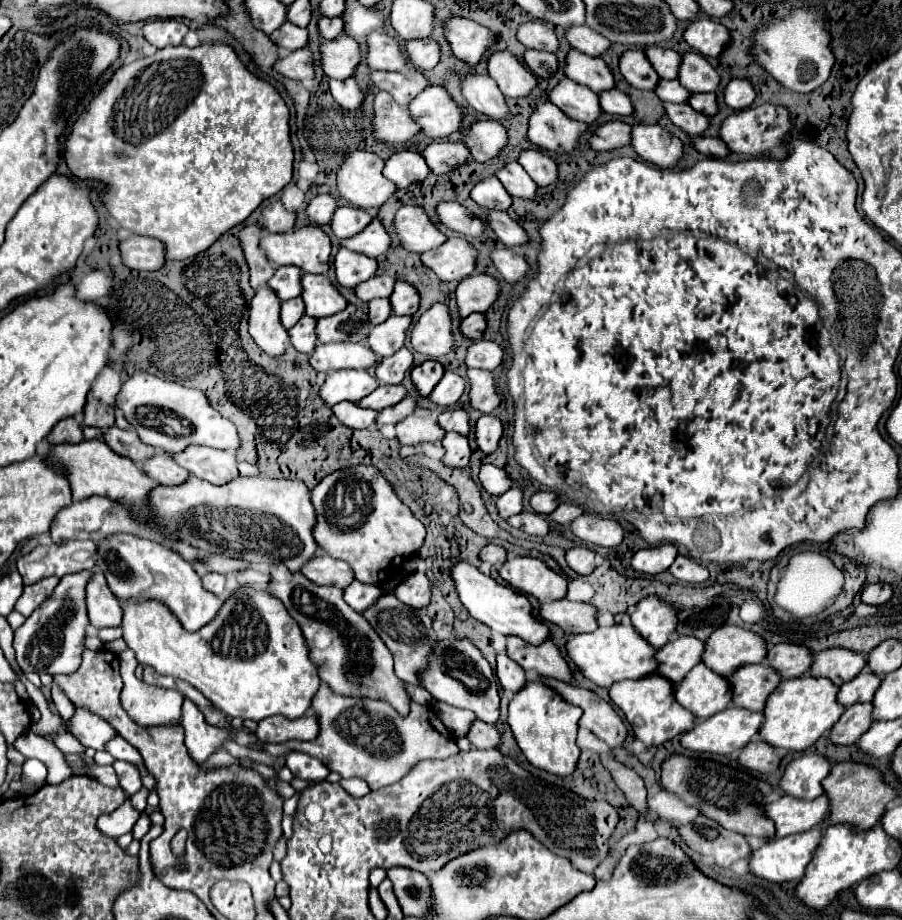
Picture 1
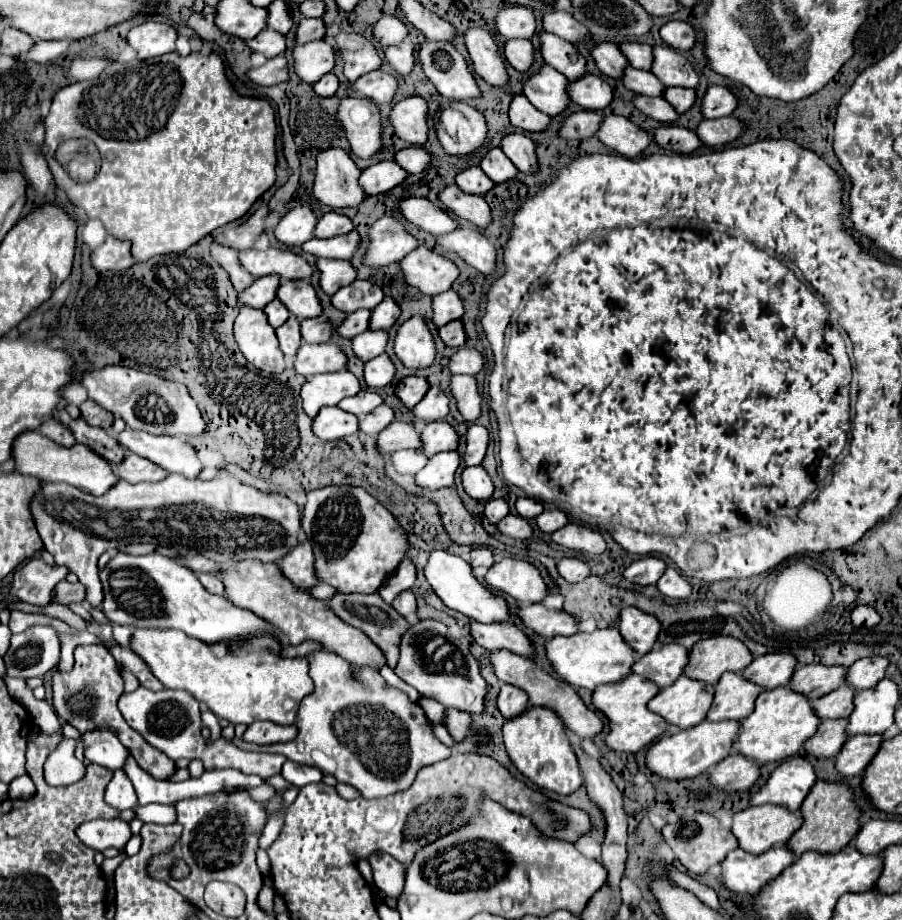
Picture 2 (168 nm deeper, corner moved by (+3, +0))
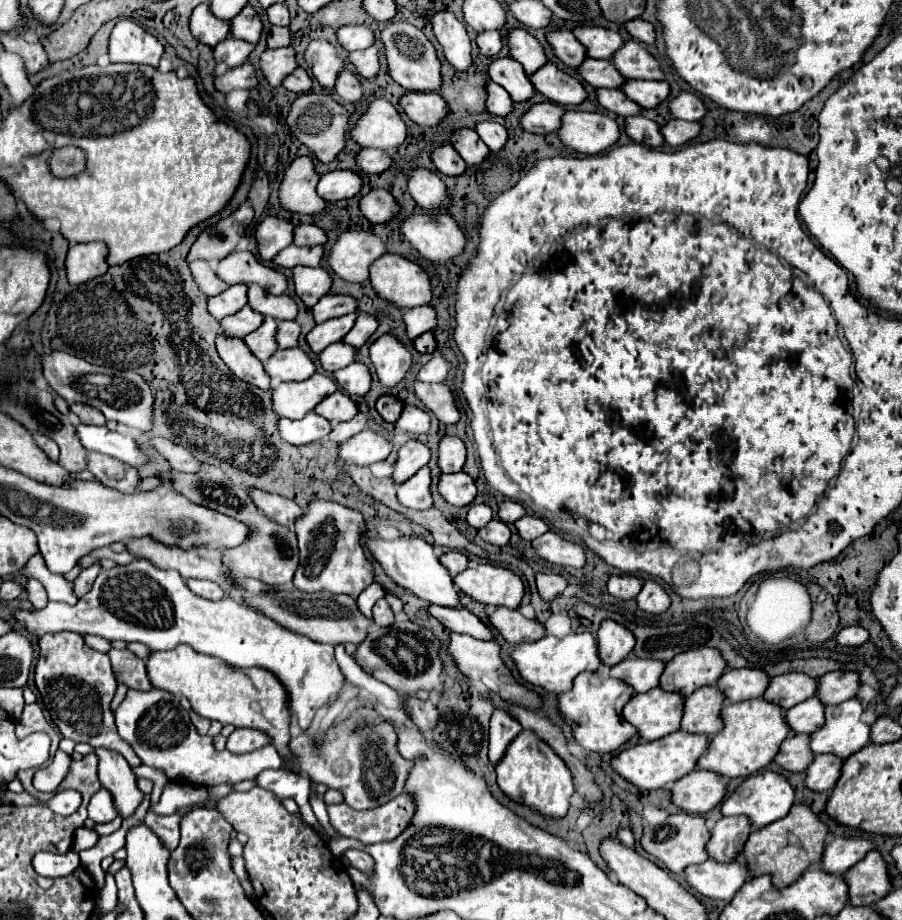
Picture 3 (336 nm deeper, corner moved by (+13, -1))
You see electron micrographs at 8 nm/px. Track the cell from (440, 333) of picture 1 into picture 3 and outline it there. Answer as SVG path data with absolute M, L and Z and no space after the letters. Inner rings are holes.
M382 335L370 345L370 361L376 369L378 381L384 387L396 387L406 375L412 357L394 335Z

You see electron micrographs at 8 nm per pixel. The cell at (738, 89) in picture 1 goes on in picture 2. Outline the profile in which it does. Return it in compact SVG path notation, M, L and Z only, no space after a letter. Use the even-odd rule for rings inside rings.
M710 86L704 104L702 104L702 114L704 118L724 118L730 116L738 106L738 98L734 96L732 90L724 86Z

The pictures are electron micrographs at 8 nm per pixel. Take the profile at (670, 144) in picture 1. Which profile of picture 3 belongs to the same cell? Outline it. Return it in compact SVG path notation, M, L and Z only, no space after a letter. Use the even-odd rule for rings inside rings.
M574 109L564 111L556 133L568 149L584 155L604 153L620 137L620 129L614 119L602 113L584 113Z

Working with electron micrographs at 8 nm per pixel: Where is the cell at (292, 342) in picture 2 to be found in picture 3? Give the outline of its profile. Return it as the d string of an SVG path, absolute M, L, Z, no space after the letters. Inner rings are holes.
M266 317L264 323L254 333L248 333L244 337L244 343L248 345L248 349L260 361L266 361L276 351L276 347L278 347L276 341L274 341L274 335L276 335L276 321L272 317Z

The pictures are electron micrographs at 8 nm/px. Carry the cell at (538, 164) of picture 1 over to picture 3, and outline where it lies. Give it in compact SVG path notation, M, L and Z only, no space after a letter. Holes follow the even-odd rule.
M480 121L480 123L476 123L474 129L480 135L480 139L488 145L490 151L500 151L504 147L506 137L508 137L504 125L500 125L496 121Z

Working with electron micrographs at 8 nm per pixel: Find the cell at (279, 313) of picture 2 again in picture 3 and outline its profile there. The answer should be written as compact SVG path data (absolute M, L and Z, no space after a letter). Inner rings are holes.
M244 305L244 309L234 313L232 317L224 317L220 321L220 329L226 337L244 337L244 335L252 333L254 329L258 329L258 325L262 321L264 321L264 317L260 313L252 311L248 305Z

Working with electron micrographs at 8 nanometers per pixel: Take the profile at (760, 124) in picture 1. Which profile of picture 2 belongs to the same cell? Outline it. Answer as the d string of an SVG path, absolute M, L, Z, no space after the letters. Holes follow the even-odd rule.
M736 116L728 118L718 118L718 120L702 120L696 134L706 146L728 146L732 144L738 136L744 134L744 120Z

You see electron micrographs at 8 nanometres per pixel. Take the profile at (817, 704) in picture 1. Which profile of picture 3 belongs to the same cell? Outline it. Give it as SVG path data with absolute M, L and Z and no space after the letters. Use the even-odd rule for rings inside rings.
M762 697L724 705L720 717L724 721L724 729L710 739L710 745L706 753L698 759L696 769L714 771L724 779L748 777L764 769L776 757L780 743L790 735L790 727L786 725L784 711L778 705L762 701Z

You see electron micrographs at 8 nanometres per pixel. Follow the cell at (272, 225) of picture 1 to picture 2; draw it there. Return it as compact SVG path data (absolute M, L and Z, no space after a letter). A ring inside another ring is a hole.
M260 206L244 224L236 226L236 228L228 228L222 234L216 236L218 244L236 248L236 250L246 250L252 248L256 238L264 232L264 220L268 216L268 206Z

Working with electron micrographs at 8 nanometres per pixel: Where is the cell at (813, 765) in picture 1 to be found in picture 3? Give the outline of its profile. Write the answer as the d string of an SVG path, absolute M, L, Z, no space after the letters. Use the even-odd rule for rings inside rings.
M764 771L764 773L758 773L758 775L746 777L738 785L738 789L730 797L726 797L722 801L720 813L724 817L730 817L730 815L746 815L752 829L762 829L768 823L778 821L780 817L784 817L790 811L792 803L794 803L794 789L790 787L790 783L780 773Z

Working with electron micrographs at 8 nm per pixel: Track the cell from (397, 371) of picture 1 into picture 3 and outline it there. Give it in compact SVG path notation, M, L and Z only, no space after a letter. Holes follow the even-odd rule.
M352 363L352 365L336 371L334 379L336 379L338 387L344 389L352 397L354 395L358 395L358 397L366 395L370 389L370 381L372 381L368 367L362 363Z

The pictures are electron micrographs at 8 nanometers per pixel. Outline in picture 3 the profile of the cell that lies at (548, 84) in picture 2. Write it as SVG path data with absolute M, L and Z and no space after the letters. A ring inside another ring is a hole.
M512 57L494 59L488 67L488 75L494 83L502 85L508 91L512 101L528 101L534 95L534 87L528 75L524 73L522 65L518 65L518 61L514 61ZM502 61L506 63L502 65Z

